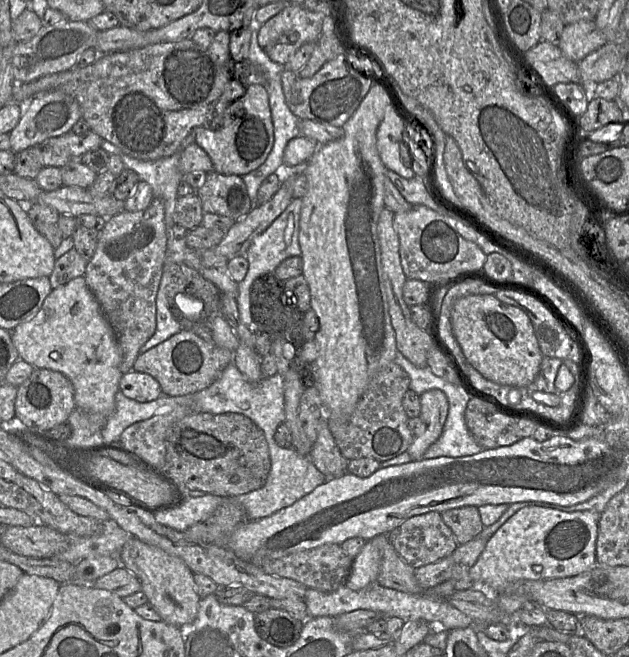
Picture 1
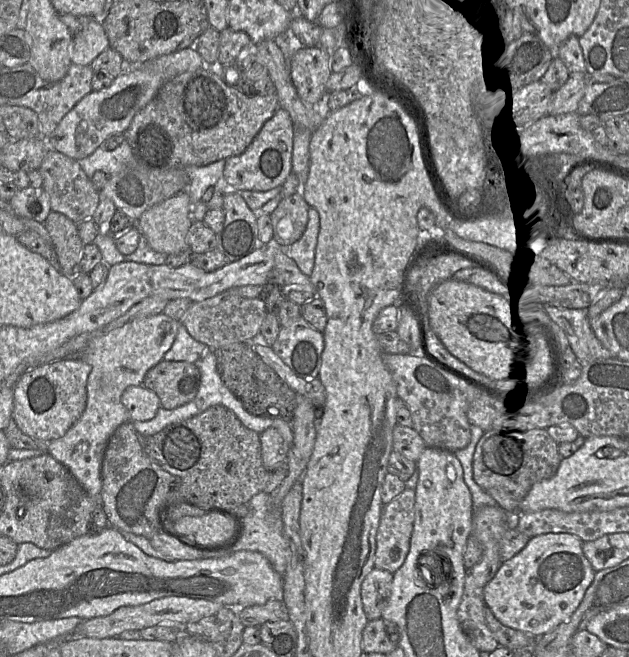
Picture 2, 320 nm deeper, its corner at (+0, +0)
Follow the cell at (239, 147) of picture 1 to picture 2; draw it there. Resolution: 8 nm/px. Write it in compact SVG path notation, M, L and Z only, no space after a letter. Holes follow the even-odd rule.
M279 107L267 120L246 150L224 163L223 185L234 191L269 191L280 189L292 172L294 124L289 113Z

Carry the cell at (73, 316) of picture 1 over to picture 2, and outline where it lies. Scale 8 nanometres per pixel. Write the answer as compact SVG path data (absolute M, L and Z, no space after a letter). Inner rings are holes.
M164 313L136 318L109 332L91 332L86 348L78 355L92 368L87 380L86 408L63 437L49 442L48 453L71 472L91 497L99 501L102 463L108 442L120 425L131 422L121 396L128 387L143 385L147 372L164 360L175 341L179 325L179 321Z

